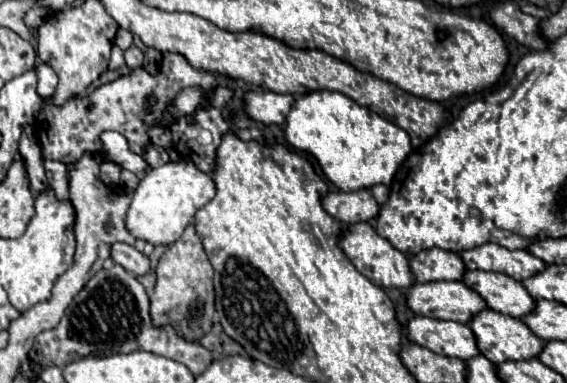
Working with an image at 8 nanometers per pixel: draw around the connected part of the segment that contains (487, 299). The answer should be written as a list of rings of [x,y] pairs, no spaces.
[[[464,271],[462,283],[476,291],[492,311],[522,317],[534,309],[534,299],[524,291],[522,283],[504,273]]]

